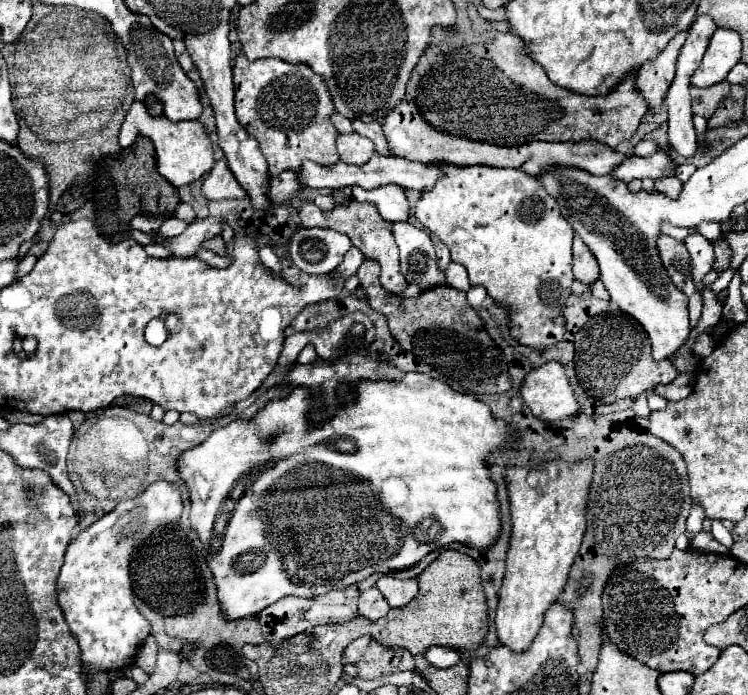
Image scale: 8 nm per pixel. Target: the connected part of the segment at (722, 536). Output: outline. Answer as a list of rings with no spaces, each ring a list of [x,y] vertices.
[[[712,520],[712,536],[718,540],[718,542],[722,542],[724,546],[732,546],[732,534],[722,526],[722,522],[720,520]]]

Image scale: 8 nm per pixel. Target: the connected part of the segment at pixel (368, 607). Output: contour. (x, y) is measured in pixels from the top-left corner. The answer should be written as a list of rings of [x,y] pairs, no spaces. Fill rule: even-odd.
[[[378,588],[366,590],[358,600],[358,614],[368,618],[368,620],[380,620],[380,618],[384,618],[388,614],[388,610],[390,610],[390,606],[382,598]]]

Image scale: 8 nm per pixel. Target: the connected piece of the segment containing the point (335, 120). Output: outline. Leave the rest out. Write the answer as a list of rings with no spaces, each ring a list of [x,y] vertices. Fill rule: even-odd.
[[[336,110],[330,114],[330,120],[332,120],[332,124],[336,126],[336,130],[338,132],[354,132],[352,130],[352,122],[346,118],[346,116],[342,116],[342,114],[336,114]]]

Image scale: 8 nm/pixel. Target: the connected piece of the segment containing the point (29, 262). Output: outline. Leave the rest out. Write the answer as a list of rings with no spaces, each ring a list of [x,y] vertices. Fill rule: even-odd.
[[[28,254],[20,264],[18,264],[18,270],[16,270],[16,280],[20,280],[22,276],[26,276],[32,268],[34,268],[34,264],[36,264],[36,256],[32,256],[32,254]]]

